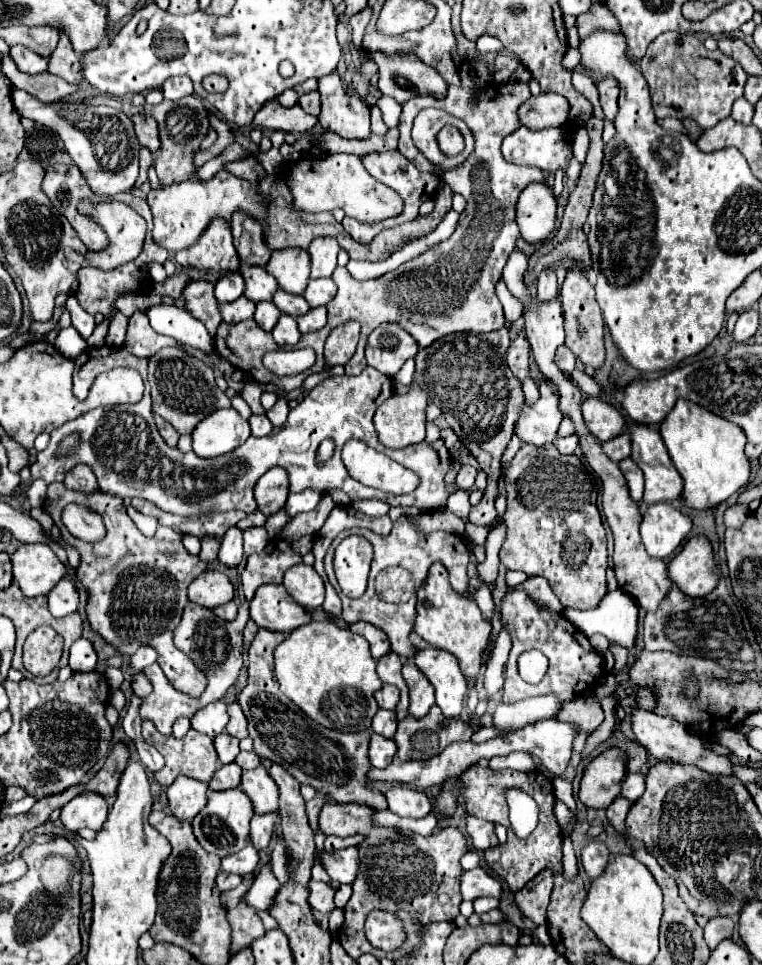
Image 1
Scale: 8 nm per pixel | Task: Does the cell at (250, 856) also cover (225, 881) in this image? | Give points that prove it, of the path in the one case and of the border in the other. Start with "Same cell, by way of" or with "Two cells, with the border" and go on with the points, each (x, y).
Two cells, with the border (220, 871), (228, 872), (229, 874), (239, 875), (243, 877)

